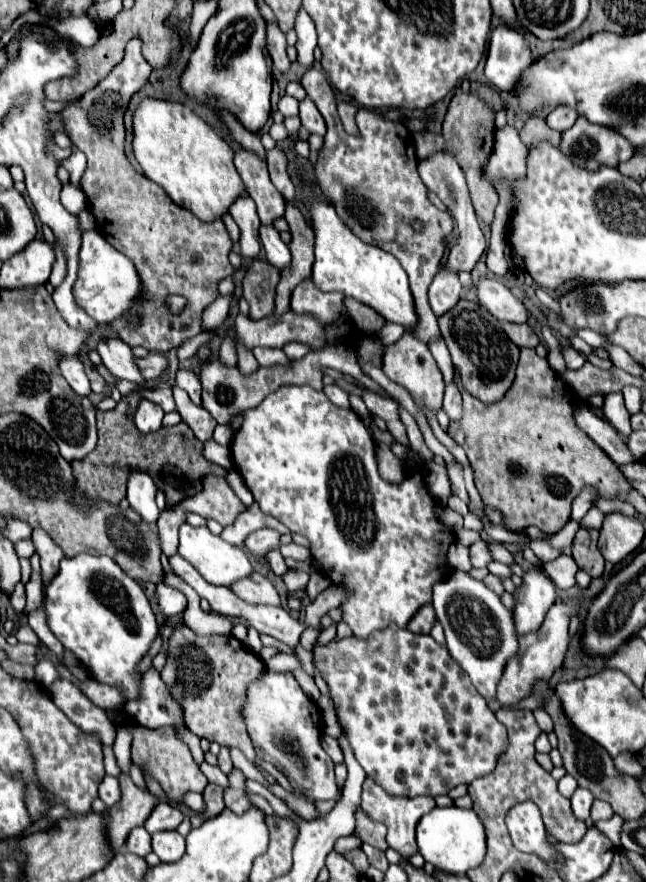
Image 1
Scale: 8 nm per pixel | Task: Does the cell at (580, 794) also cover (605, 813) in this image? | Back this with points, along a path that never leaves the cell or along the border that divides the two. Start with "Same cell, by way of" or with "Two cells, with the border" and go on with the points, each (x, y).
Two cells, with the border (590, 817), (590, 811), (594, 799)

